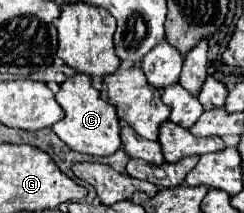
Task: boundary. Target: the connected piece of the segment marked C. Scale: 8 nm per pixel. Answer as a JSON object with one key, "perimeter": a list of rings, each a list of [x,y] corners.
{"perimeter":[[[74,74],[70,76],[56,94],[58,104],[66,112],[66,116],[52,126],[52,130],[64,140],[72,150],[94,154],[94,156],[108,156],[114,154],[120,148],[120,126],[114,106],[110,106],[106,100],[100,98],[100,92],[92,88],[92,82],[86,74]]]}

